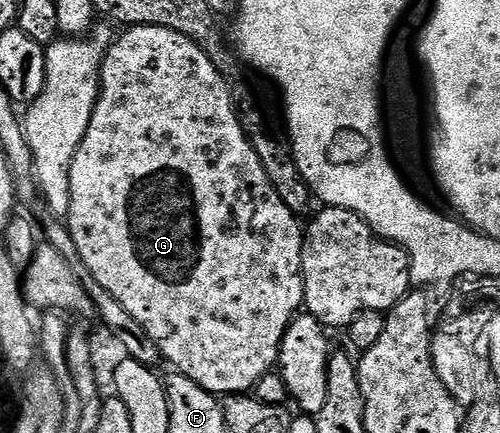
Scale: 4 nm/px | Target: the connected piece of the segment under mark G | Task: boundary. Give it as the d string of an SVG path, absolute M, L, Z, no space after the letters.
M132 25L124 28L119 38L110 42L107 53L103 57L103 71L101 74L101 84L99 86L99 98L95 104L93 115L89 119L89 131L85 131L85 135L81 139L81 143L77 147L77 151L73 155L73 163L69 171L69 195L71 202L69 203L69 211L65 218L65 224L69 232L73 235L73 243L77 243L77 251L79 257L83 261L83 269L91 272L91 281L101 286L105 291L109 291L109 295L113 295L113 299L117 299L117 303L121 303L121 307L125 307L125 311L129 311L129 315L133 315L133 319L137 319L137 323L141 323L141 327L145 327L145 331L149 335L149 339L153 339L153 343L157 343L159 352L164 362L175 365L178 372L188 376L189 379L199 384L205 391L214 395L247 395L256 388L256 385L267 373L272 372L279 363L279 349L283 346L283 340L287 334L287 328L290 327L292 321L295 320L297 314L304 308L303 303L303 234L304 226L299 226L300 218L293 212L289 211L289 207L285 207L285 203L281 203L281 195L277 195L277 191L273 187L273 183L269 183L269 175L265 175L265 167L261 167L261 159L257 155L257 151L253 147L251 140L245 135L245 131L239 122L239 113L235 109L235 104L231 98L231 87L227 84L222 75L217 71L217 67L213 67L213 63L209 59L209 55L205 51L201 51L201 47L197 47L197 43L193 43L193 39L189 39L185 35L181 35L177 31L173 31L169 27L161 27L160 25Z

